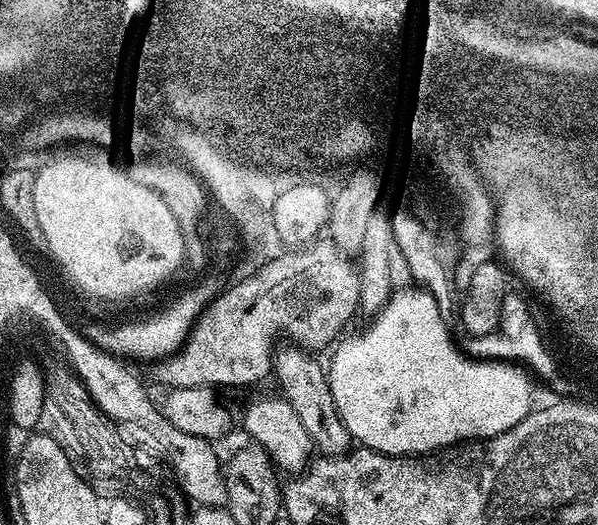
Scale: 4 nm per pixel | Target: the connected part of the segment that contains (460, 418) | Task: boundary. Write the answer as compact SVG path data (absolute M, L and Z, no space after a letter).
M401 287L393 293L383 309L371 318L372 326L365 333L345 336L335 346L332 366L327 366L333 401L353 442L391 457L411 457L493 437L517 425L534 405L529 374L512 363L475 360L465 355L444 325L416 325L420 317L428 321L435 315L438 301L423 287L408 288Z

